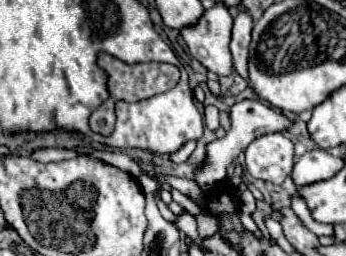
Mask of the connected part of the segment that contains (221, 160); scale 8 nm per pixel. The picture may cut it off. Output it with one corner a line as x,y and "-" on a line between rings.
239,101
235,105
231,105
231,129
227,131
227,135
223,139
217,139
213,143
207,145
207,159
201,171
197,171
195,181
199,183
199,187
203,191
211,191
215,187
221,187
225,183
227,177
227,165
249,147
249,143
253,143
257,137
267,135
267,133
277,133
277,131
289,131
291,121
283,115
273,111
269,105
265,105
263,101

